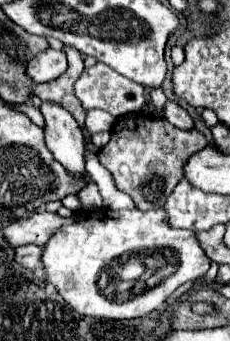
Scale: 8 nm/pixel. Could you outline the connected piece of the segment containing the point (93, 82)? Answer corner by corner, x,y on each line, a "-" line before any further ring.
104,63
86,67
74,89
86,111
102,109
114,117
122,117
124,113
138,113
144,107
144,87
128,81

